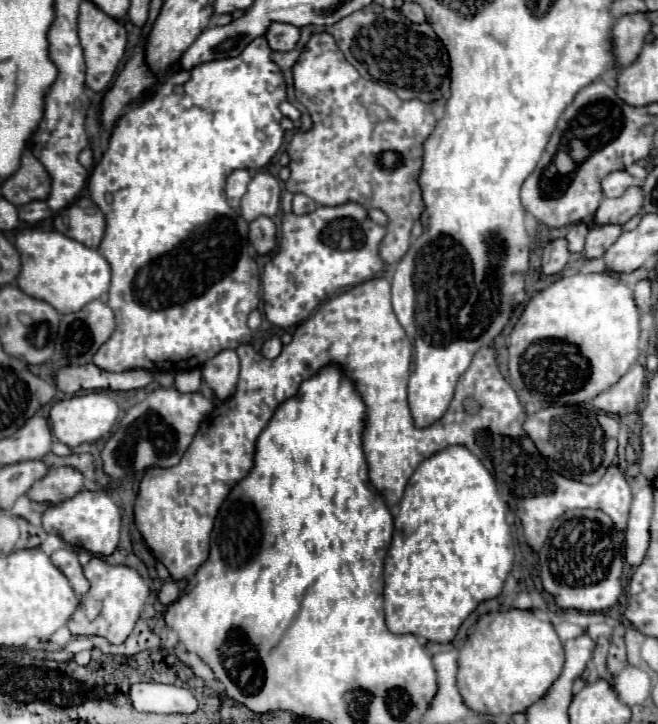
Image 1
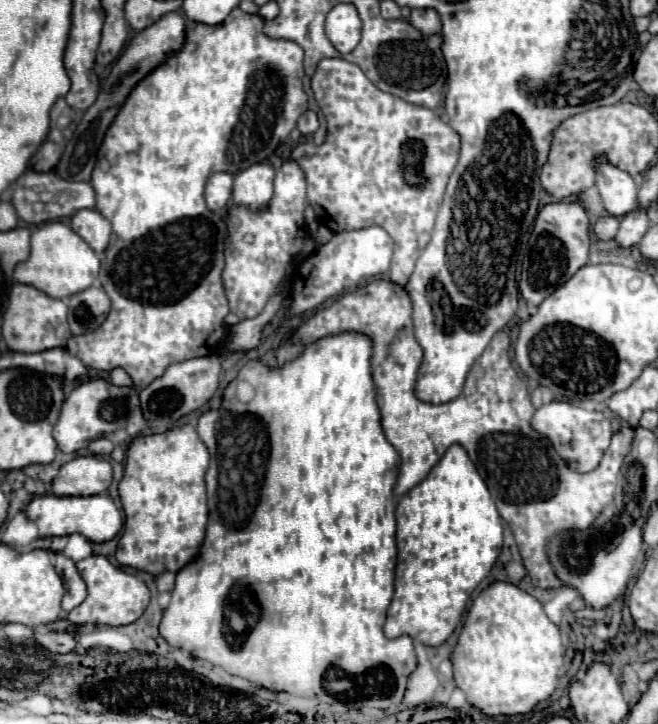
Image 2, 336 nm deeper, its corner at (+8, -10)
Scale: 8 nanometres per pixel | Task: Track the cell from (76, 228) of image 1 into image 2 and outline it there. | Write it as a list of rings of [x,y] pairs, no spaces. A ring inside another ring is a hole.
[[[79,210],[71,216],[71,228],[77,232],[97,254],[101,254],[111,238],[111,224],[97,210]]]

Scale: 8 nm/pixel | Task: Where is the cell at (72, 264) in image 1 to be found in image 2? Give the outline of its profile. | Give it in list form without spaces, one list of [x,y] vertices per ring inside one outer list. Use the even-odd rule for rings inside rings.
[[[45,222],[31,234],[31,254],[25,262],[17,264],[15,280],[29,284],[47,296],[69,298],[77,292],[91,288],[97,282],[99,258],[67,224],[63,222]]]

